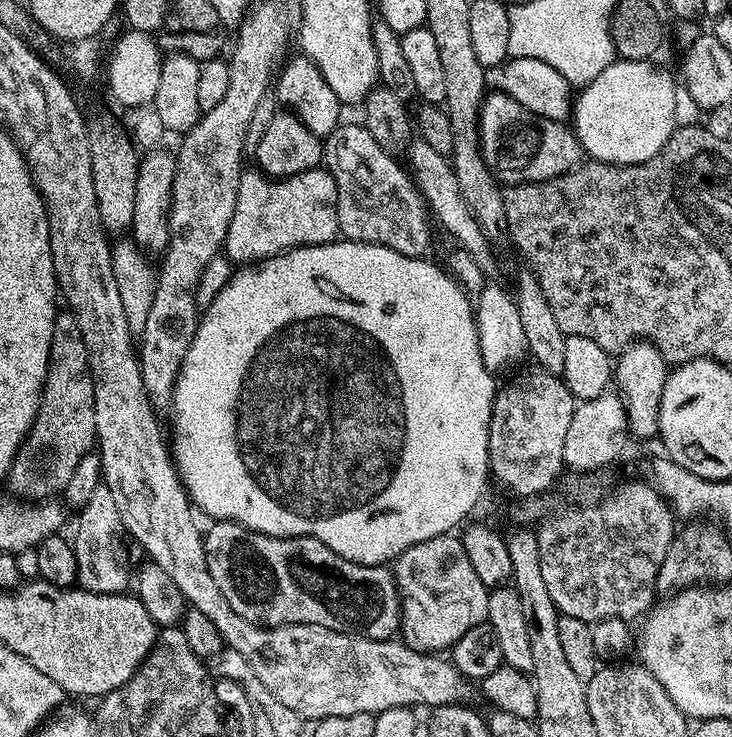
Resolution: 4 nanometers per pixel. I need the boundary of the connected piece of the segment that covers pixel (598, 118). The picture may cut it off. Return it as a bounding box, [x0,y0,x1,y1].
[574,60,678,164]

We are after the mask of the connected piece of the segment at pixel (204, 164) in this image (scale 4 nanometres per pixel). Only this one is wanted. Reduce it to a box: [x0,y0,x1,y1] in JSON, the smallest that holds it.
[138,4,284,414]

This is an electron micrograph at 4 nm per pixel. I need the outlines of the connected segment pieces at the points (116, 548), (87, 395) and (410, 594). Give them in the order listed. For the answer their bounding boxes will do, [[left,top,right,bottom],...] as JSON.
[[70,483,130,594],[6,310,97,502],[393,535,489,654]]

